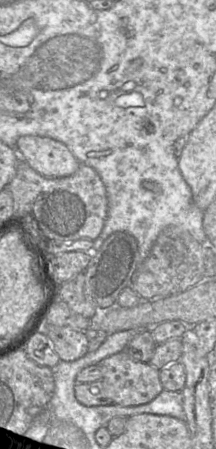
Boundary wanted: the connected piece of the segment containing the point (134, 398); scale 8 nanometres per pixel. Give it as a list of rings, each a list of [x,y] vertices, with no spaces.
[[[124,351],[103,359],[100,364],[102,381],[114,405],[130,407],[147,404],[164,390],[158,369],[134,360]]]

